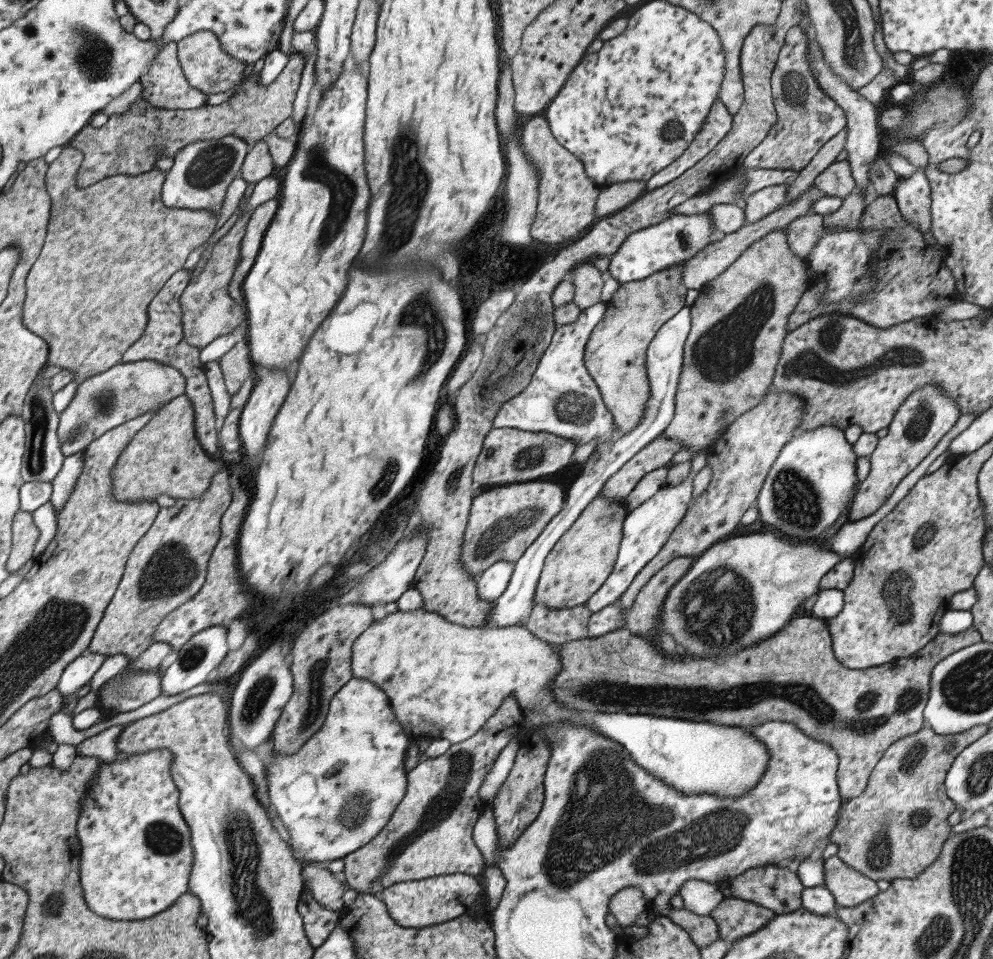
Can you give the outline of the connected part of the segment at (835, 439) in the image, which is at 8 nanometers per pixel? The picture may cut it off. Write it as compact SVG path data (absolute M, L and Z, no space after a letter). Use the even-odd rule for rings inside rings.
M974 413L961 414L950 432L943 436L934 450L899 482L884 504L862 520L850 520L851 504L858 492L856 488L858 465L853 445L845 438L845 430L836 426L820 426L813 430L798 431L791 440L788 440L788 443L784 444L784 448L780 449L780 461L774 461L774 465L770 467L766 475L766 481L755 502L759 518L764 524L774 526L778 532L781 532L780 534L788 534L792 538L801 540L802 538L819 538L822 533L832 527L834 536L831 550L840 556L852 557L860 545L865 543L872 527L896 507L896 504L926 474L934 460L947 451L950 442L969 428L976 417ZM844 511L846 511L846 522L838 526L838 519Z

